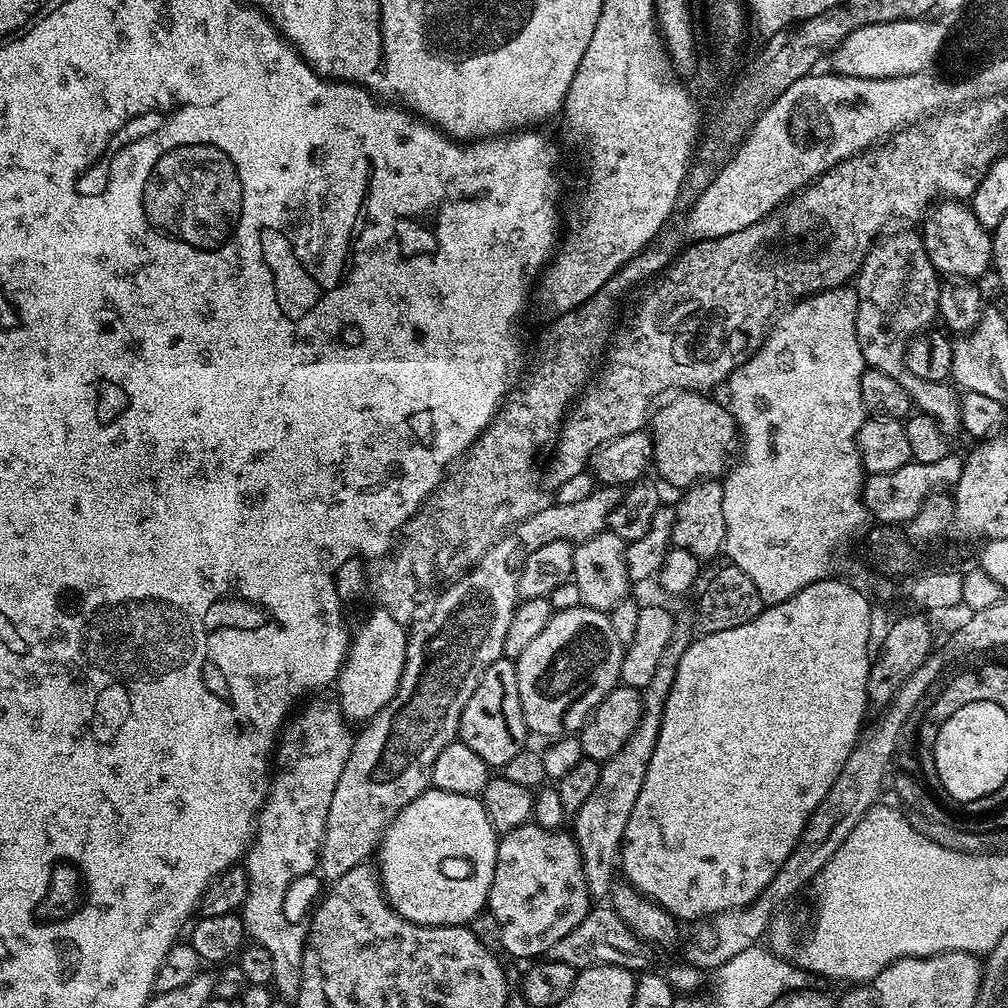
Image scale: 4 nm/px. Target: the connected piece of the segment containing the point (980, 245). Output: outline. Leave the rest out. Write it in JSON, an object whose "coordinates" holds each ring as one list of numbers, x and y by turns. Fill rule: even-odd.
{"coordinates":[[951,198,941,199,923,217,923,224,924,249,941,277,957,276,954,278,960,282,976,282,984,271,989,271,992,262,992,238,989,229,974,218,967,203]]}

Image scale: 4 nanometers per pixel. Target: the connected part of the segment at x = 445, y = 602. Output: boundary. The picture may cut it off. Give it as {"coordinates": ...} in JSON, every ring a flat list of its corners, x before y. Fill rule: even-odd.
{"coordinates":[[600,486,586,498,582,498,582,502,549,503,534,513,529,520,523,520,511,532,504,533,494,546,490,546,490,550,482,556,475,568,468,569,463,576,451,581,431,601,427,609,428,616,426,612,411,625,407,633,406,658,398,690,394,698,386,702,382,711,359,729,350,758,346,758,342,778,334,789,330,814,326,814,318,861,318,872,325,876,325,881,342,878,346,870,354,870,354,866,365,863,371,852,373,855,390,821,431,785,434,758,438,758,438,754,442,754,442,750,446,750,446,746,450,746,453,740,457,739,462,710,466,710,470,694,478,690,478,682,486,666,498,662,503,657,506,626,510,626,512,611,518,603,518,578,529,554,538,550,538,546,555,540,568,540,575,546,582,540,594,538,594,534,607,529,612,513,620,507,621,499,622,492,619,487]]}

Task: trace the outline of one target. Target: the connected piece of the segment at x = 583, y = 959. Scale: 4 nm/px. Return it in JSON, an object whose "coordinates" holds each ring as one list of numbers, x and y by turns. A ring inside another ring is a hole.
{"coordinates":[[596,906,589,910,586,918,582,918,582,922,578,922,578,926,574,926,574,930,570,930,570,934,566,934,566,938,554,942,550,956,551,959,562,962,565,966,572,967,573,964,573,969,576,970,589,964,609,964,644,970,649,967,647,950,649,951,640,937,625,926,623,918,617,912,612,911,608,906]]}

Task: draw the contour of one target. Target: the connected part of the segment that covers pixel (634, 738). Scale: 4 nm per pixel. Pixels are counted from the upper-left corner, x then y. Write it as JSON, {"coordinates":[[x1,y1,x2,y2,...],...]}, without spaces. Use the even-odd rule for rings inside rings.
{"coordinates":[[683,622,677,623,674,634,670,638,670,646,666,646,666,654,662,654,662,662,658,670,654,670,654,678,642,689,644,705,642,716,634,734,626,738,626,746,614,754,614,758,600,764,598,786,590,793,590,798,582,802,582,806,574,813,576,820,576,841,574,847,578,853,580,869,584,871,588,895,593,901,609,895,614,887,614,874,618,870,620,846,624,843,626,822,630,822,630,810,634,810,634,802,638,802,638,790,642,790,642,782,646,778,646,766,650,766,650,754,654,754,654,746,658,742,658,730,662,726,664,703,670,694,670,686,674,686,676,667,682,654,688,648,690,635]]}

